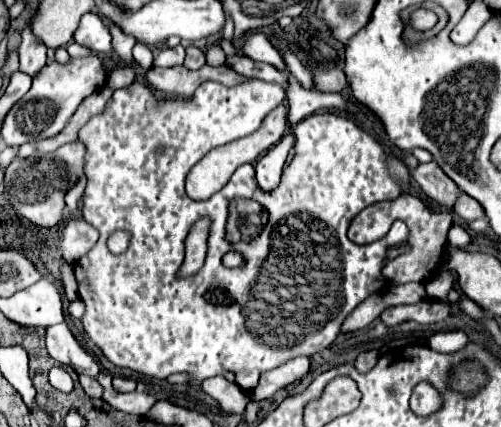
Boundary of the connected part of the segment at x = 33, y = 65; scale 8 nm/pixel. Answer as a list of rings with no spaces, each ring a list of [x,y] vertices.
[[[29,27],[23,31],[23,41],[19,45],[19,61],[21,71],[35,77],[45,67],[45,45],[39,43],[39,39],[29,31]]]

